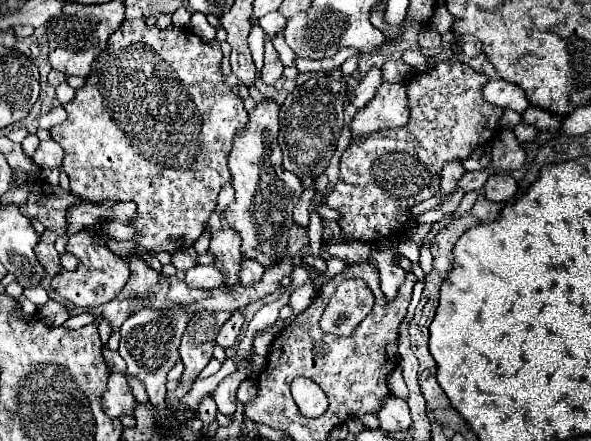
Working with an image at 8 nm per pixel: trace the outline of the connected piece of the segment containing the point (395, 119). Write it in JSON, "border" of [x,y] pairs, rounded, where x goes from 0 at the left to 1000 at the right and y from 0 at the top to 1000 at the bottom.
{"border":[[[650,184],[633,224],[602,256],[596,274],[596,306],[613,311],[640,293],[667,293],[690,279],[690,211],[687,188],[657,188]]]}

